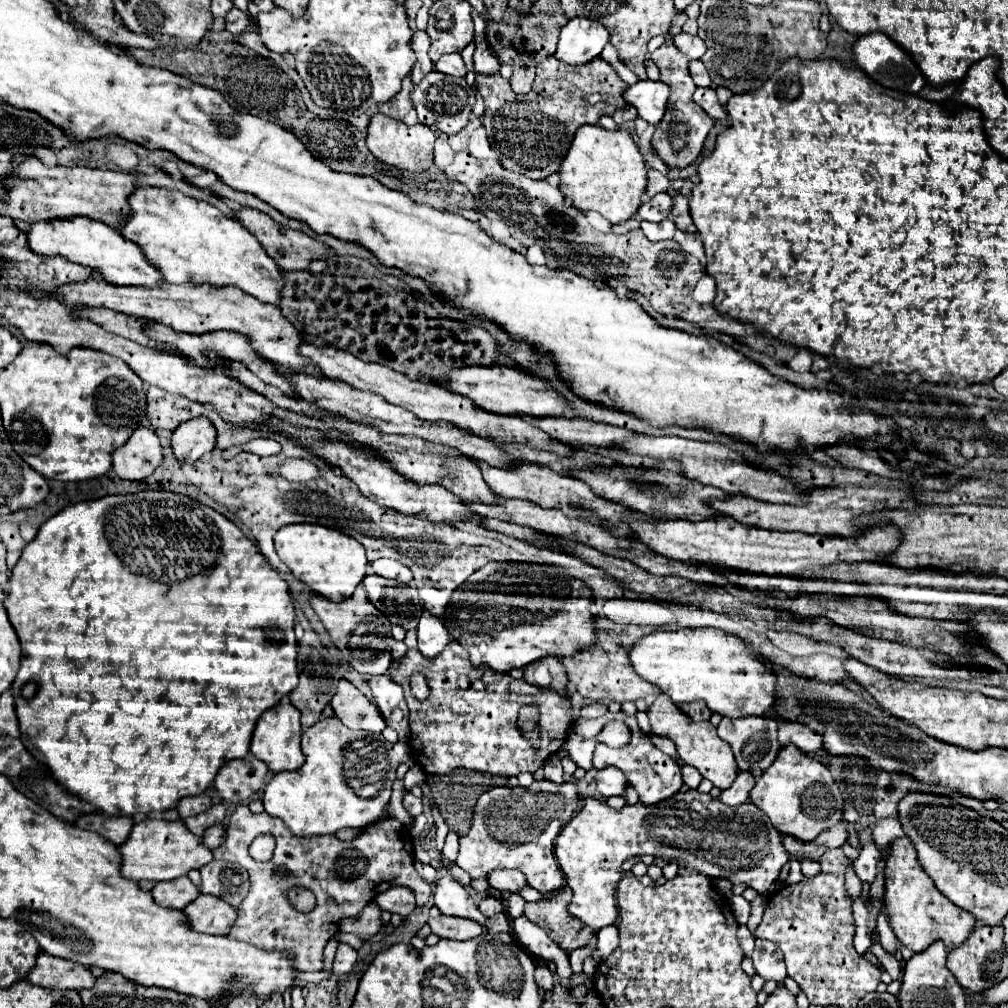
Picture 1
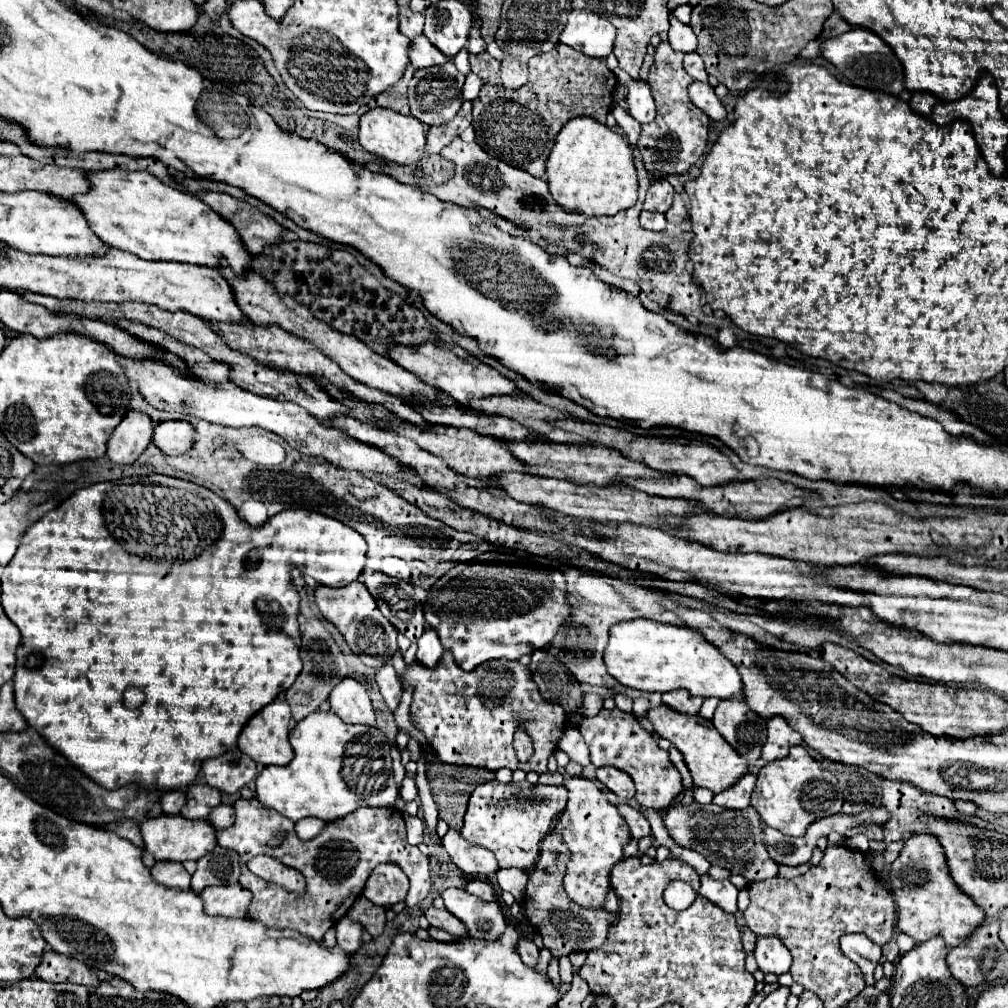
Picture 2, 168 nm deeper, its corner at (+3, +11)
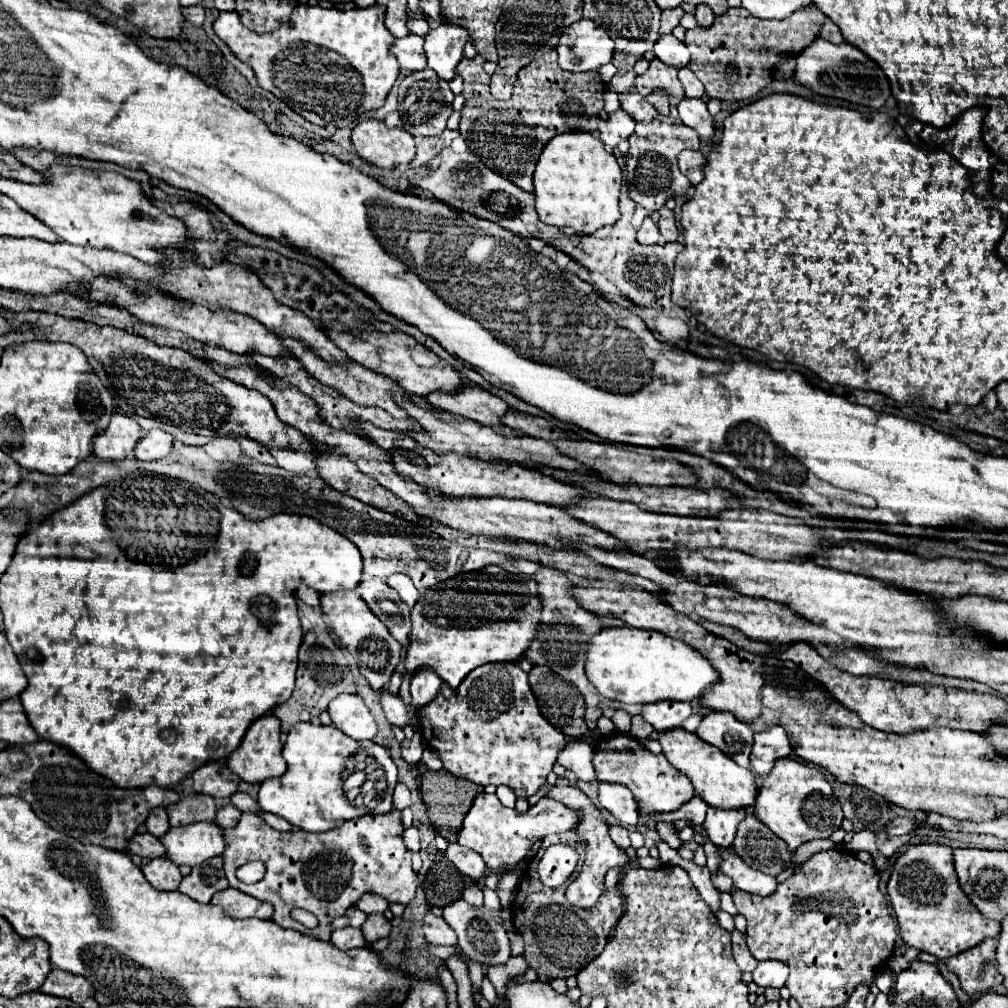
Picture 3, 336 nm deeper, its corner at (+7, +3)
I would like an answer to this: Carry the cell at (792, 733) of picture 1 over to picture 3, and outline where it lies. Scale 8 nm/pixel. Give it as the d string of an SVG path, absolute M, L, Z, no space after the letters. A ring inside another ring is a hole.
M772 727L764 733L754 735L750 765L752 765L752 771L756 771L758 775L768 775L776 759L790 757L790 755L792 755L792 747L786 731L782 727Z

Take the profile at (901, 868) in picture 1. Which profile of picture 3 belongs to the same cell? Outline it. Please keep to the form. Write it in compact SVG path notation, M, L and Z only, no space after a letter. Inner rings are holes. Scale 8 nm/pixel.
M922 843L908 847L894 861L892 877L888 881L888 897L904 943L940 959L958 955L988 937L1000 935L1000 923L986 919L958 885L952 847L948 845Z

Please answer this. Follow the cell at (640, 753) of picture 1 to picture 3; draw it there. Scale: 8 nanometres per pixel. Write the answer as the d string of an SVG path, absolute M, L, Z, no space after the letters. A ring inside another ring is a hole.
M612 735L600 741L600 745L594 751L594 767L598 781L620 783L630 789L638 803L640 813L678 811L684 803L688 803L694 797L692 781L684 773L672 767L662 753L660 755L650 753L648 749L644 749L640 741L628 735Z

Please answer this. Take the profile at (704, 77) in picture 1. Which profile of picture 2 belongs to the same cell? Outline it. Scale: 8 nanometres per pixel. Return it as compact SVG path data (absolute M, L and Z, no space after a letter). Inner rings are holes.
M686 53L684 55L684 69L688 71L688 75L696 81L708 81L708 73L704 69L704 61L698 53Z

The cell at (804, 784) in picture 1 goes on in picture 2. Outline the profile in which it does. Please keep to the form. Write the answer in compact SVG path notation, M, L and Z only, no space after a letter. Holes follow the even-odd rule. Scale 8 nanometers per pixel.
M796 745L790 749L788 757L776 759L760 769L750 803L768 827L782 831L784 835L802 837L812 821L838 813L842 809L844 795L836 777L822 769L820 761L816 761L806 747Z

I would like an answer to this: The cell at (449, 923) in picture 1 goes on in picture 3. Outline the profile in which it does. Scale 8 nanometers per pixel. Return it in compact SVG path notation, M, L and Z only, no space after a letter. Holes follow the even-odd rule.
M428 911L424 917L424 935L432 945L456 945L456 933L442 917L436 917L432 911Z

